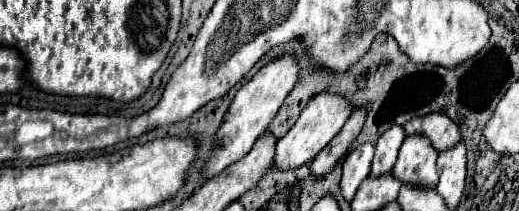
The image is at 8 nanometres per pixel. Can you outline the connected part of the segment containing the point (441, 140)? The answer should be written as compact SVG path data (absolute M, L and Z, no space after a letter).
M428 114L426 118L412 118L404 124L404 132L406 136L428 136L438 152L454 148L460 142L460 130L450 118L446 118L446 114Z

